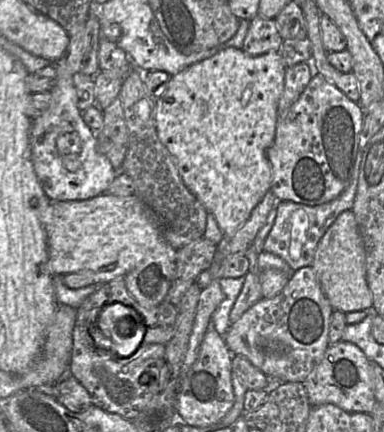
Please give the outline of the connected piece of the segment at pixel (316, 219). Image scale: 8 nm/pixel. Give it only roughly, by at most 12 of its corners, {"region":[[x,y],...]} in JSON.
{"region":[[357,154],[347,188],[330,202],[277,202],[263,249],[293,271],[311,266],[319,241],[351,210]]}

